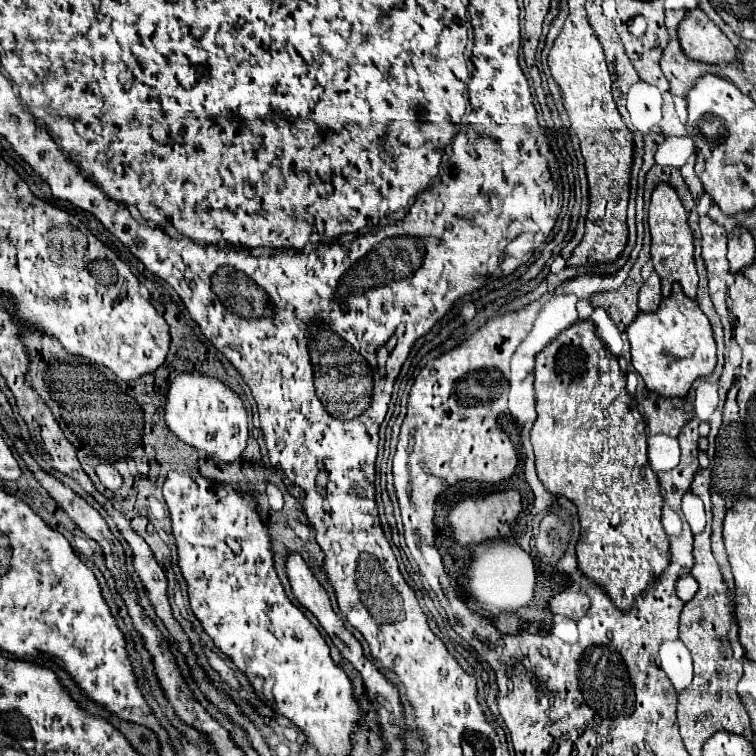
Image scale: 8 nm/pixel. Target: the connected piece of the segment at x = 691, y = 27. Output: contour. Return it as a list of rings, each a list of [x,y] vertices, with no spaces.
[[[699,8],[697,12],[689,12],[679,24],[679,42],[691,60],[707,64],[735,62],[737,48]]]

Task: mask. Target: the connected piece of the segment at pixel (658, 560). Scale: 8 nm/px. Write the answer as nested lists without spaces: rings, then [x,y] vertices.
[[[583,320],[569,326],[537,354],[535,400],[537,420],[531,430],[531,442],[537,476],[547,492],[569,498],[579,510],[579,570],[605,588],[621,612],[627,612],[635,598],[669,566],[669,540],[661,526],[663,498],[659,482],[647,460],[647,430],[643,416],[625,390],[625,374],[621,372],[617,358],[595,336],[593,322]]]

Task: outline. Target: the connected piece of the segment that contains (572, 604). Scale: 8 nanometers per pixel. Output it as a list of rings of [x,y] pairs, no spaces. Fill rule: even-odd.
[[[567,588],[561,594],[557,594],[555,598],[551,598],[549,610],[551,612],[561,612],[563,616],[577,622],[589,610],[589,598],[583,592],[575,590],[575,588]]]

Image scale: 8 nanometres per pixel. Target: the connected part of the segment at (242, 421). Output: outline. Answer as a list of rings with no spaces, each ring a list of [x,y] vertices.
[[[201,374],[177,376],[167,392],[165,422],[185,444],[205,450],[209,456],[223,462],[235,462],[247,446],[247,414],[243,402],[233,390],[215,378]]]

